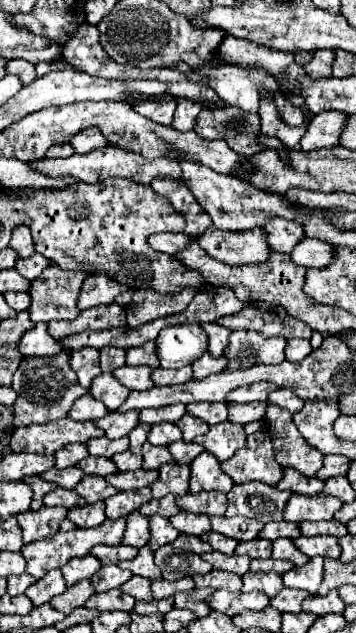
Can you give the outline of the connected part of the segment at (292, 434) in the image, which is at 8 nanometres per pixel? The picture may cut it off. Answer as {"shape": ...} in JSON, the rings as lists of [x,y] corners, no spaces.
{"shape":[[[270,404],[266,422],[278,464],[292,466],[304,476],[314,476],[320,470],[324,456],[300,436],[296,424],[292,422],[292,414],[280,406]]]}

